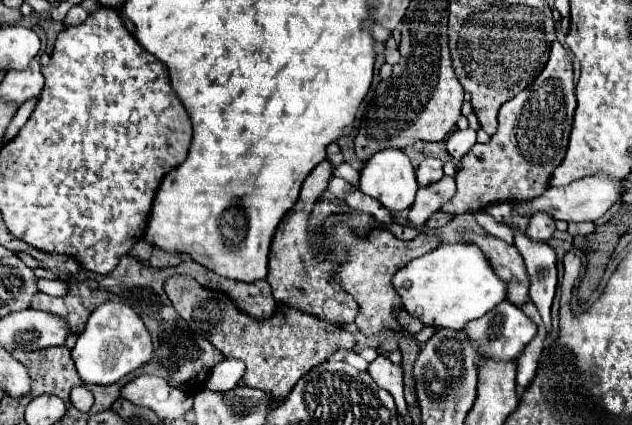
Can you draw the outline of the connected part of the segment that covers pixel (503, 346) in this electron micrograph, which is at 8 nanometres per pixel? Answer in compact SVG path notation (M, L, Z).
M501 302L499 306L489 310L489 314L485 314L483 318L469 322L465 332L479 356L483 354L493 360L515 360L517 354L521 354L521 350L527 346L527 342L537 334L537 326L529 316L523 314L521 308L517 308L511 302Z

